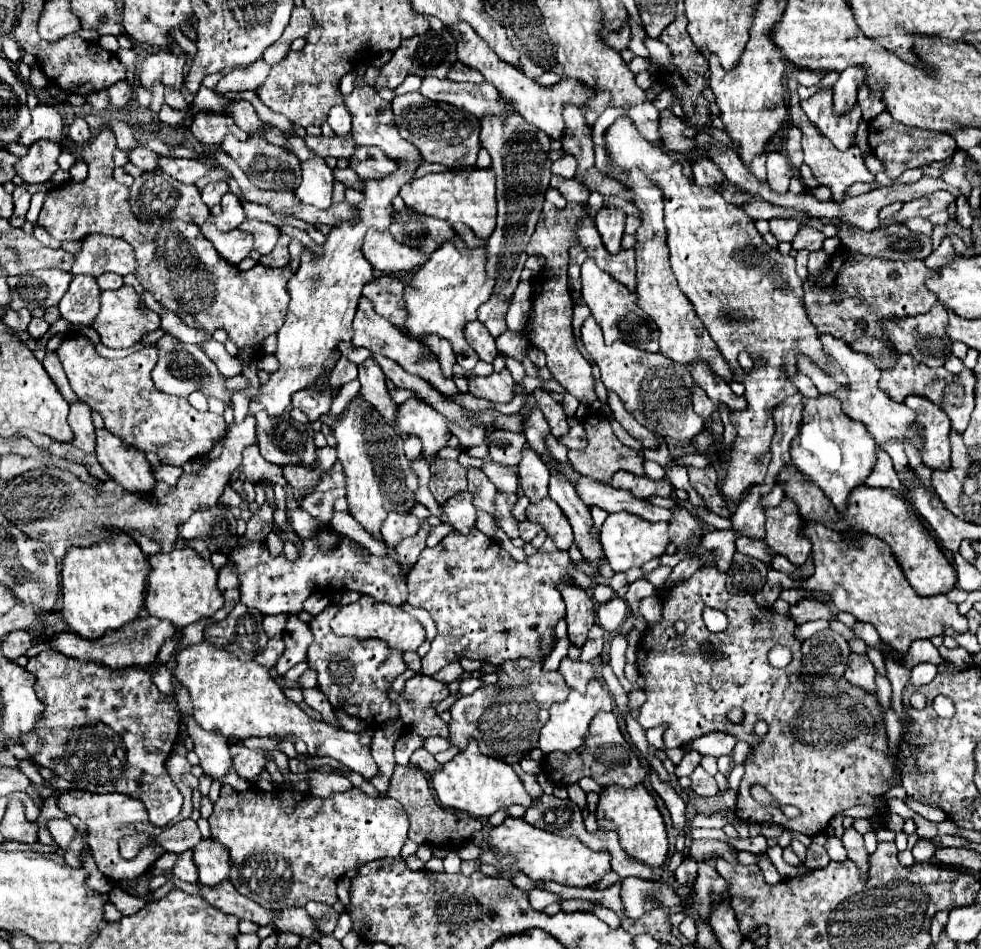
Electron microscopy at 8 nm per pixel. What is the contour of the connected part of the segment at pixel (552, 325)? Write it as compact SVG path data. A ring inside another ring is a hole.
M545 201L535 233L527 245L527 253L545 257L545 267L535 275L535 289L533 289L533 305L531 305L531 325L527 329L527 337L533 347L541 349L547 355L547 367L553 373L553 379L557 379L573 397L579 399L579 403L591 405L595 395L595 379L591 375L589 361L579 353L575 337L573 337L572 316L574 302L568 287L567 257L569 249L573 245L581 245L589 257L595 259L597 267L601 267L605 273L609 273L613 279L623 283L629 291L635 291L637 279L635 279L635 253L633 249L621 251L619 255L611 255L603 243L601 235L595 229L595 223L591 215L585 211L585 203L567 203L567 207L557 209L553 203ZM567 221L579 221L573 229L569 229Z

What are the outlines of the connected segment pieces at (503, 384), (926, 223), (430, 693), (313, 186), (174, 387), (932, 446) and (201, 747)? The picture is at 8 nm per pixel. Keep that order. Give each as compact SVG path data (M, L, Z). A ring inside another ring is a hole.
M507 369L501 373L487 375L487 377L477 377L477 375L467 375L469 379L468 390L476 397L486 399L493 403L509 403L513 399L513 387L515 381Z
M913 217L913 219L907 219L905 225L911 229L911 231L919 231L919 233L925 233L925 235L931 235L931 221L929 219L923 219L923 217Z
M417 673L415 677L405 681L403 693L387 691L387 697L399 705L399 719L407 733L415 733L423 739L431 735L447 735L447 723L437 717L433 703L445 699L449 689L445 683ZM409 703L409 705L405 705Z
M311 157L301 161L303 181L295 191L295 197L305 205L315 207L329 207L331 205L331 191L333 191L333 171L321 157Z
M165 333L157 341L157 349L159 349L159 361L157 361L157 367L153 369L153 383L159 391L171 393L177 397L189 397L193 391L201 391L205 397L221 399L227 405L233 403L231 399L235 391L227 391L225 387L227 379L217 371L215 363L209 361L209 357L197 345L185 345L173 335Z
M917 395L907 397L903 403L917 413L917 423L925 429L923 433L925 445L921 453L925 465L931 469L943 469L943 471L949 469L951 425L949 425L947 413L937 403L931 403L929 399L917 397Z
M179 713L183 719L183 725L187 727L187 733L191 741L195 743L195 753L201 759L201 767L205 775L217 779L231 767L231 755L229 755L229 743L219 731L205 731L197 725L193 715Z

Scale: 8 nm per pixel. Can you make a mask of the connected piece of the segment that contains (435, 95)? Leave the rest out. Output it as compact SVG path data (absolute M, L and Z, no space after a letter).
M425 77L419 87L419 93L431 101L441 101L465 109L473 113L477 119L481 119L485 113L513 111L513 107L501 101L497 89L493 89L493 85L489 85L487 81L475 85L475 83L455 83L449 79Z

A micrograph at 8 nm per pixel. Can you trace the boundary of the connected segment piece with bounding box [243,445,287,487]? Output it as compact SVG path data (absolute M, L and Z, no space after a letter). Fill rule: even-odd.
M249 445L243 449L243 479L251 481L251 483L259 483L261 479L269 477L269 481L273 481L275 485L285 487L287 481L283 477L283 467L277 467L269 461L265 461L259 453L257 445Z

